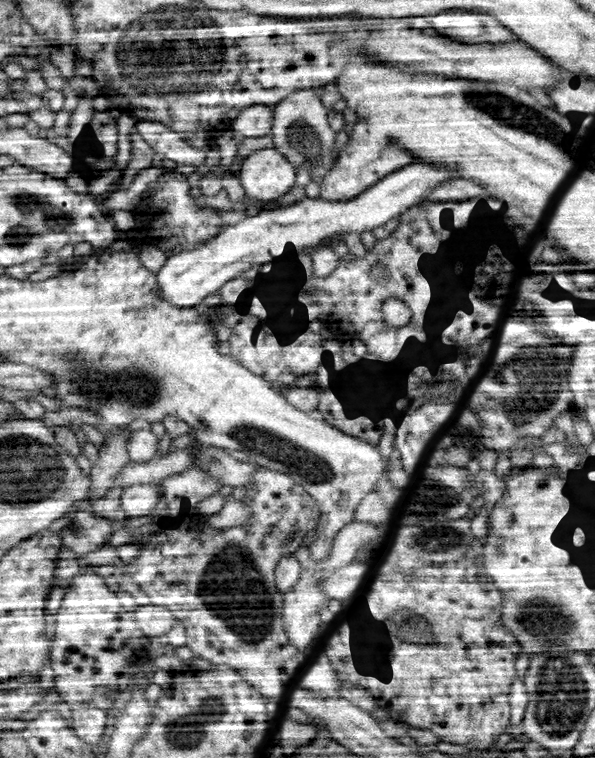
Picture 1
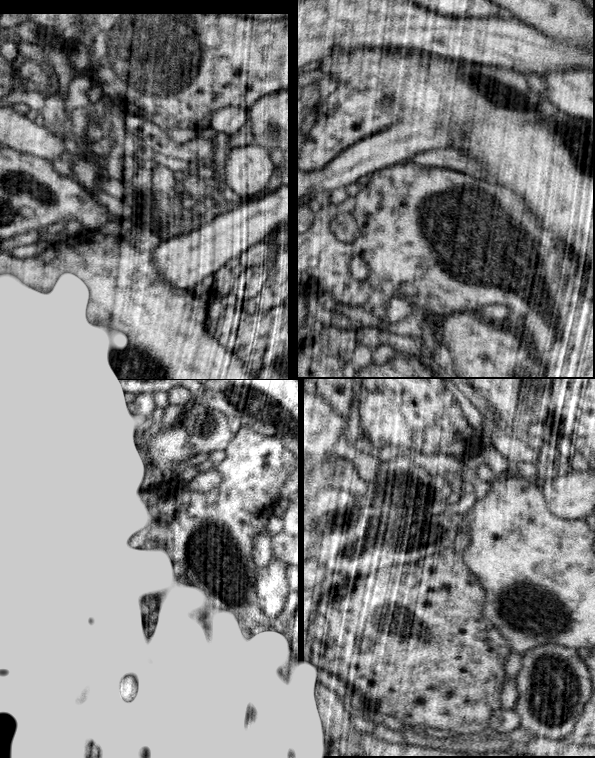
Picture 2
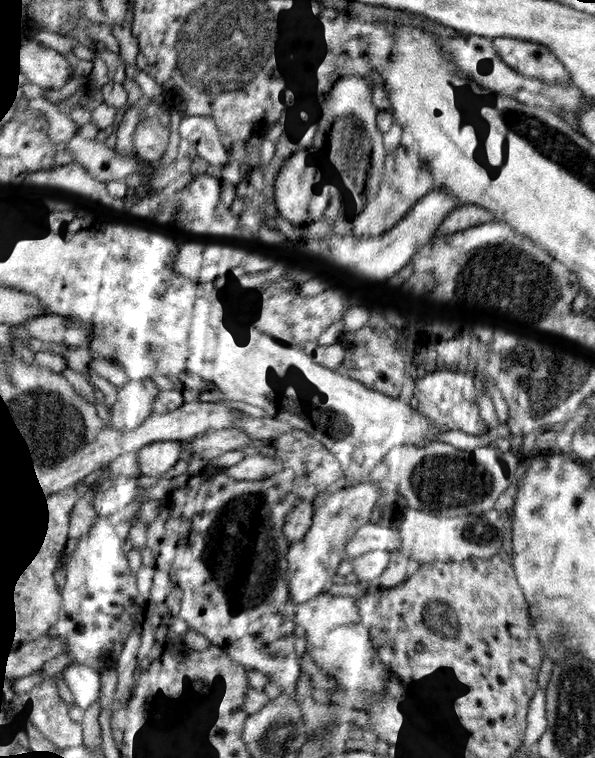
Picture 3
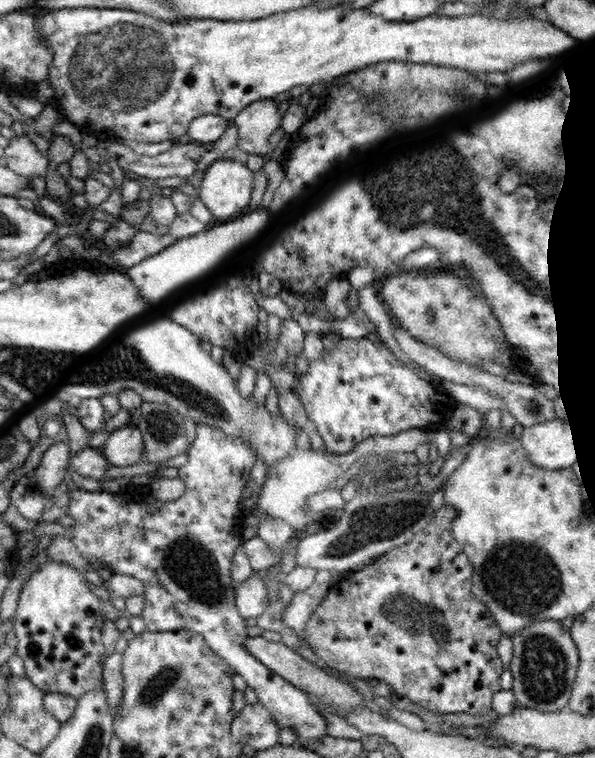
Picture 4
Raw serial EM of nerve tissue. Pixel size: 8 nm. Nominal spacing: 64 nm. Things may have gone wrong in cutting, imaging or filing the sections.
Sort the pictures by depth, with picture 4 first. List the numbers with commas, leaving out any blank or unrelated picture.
4, 2, 1, 3

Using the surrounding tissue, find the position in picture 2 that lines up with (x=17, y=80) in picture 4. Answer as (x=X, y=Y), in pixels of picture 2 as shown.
(x=60, y=42)

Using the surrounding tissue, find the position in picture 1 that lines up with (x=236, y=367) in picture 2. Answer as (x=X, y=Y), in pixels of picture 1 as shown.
(x=262, y=389)

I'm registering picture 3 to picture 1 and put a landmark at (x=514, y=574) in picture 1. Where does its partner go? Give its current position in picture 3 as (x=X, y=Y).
(x=534, y=577)

